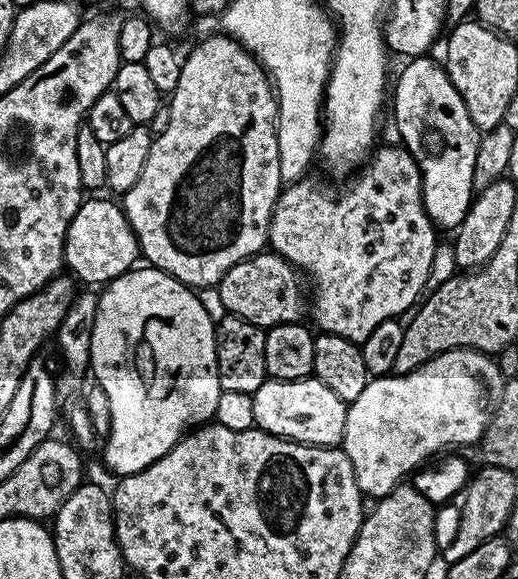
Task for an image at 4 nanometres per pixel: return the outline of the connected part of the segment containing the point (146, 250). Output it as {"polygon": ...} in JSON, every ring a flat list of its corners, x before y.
{"polygon":[[218,35,219,37,207,37,195,50,192,51,188,57,184,56,181,61,181,79,177,79,177,87,169,94,169,104,171,110,169,111,169,128,161,131,151,142,151,150,149,151,149,159,145,159,145,171,141,171,141,179,137,179,137,183,133,183,133,187,129,187,127,193,122,194,121,208,123,214,127,216,127,221,131,224,131,229,135,233,135,238,139,240,139,251,142,260,148,266,160,269,162,273,167,273,171,277,176,277,182,285,194,287,196,290,205,289,208,287,218,286,219,280,225,275,225,271,229,271,229,267,233,267,233,263,241,263,247,257,252,257,255,253,264,252,265,246,268,244,267,232,269,231,269,223,271,216,275,210,275,204,279,198,281,190,284,188,283,180,281,179,281,163,277,155,277,127,276,121,279,120,279,102,275,100,275,90,271,83,271,78,268,77,266,69,260,65,259,60,253,56,249,50,245,48,239,41,233,40,232,37,226,35]]}

